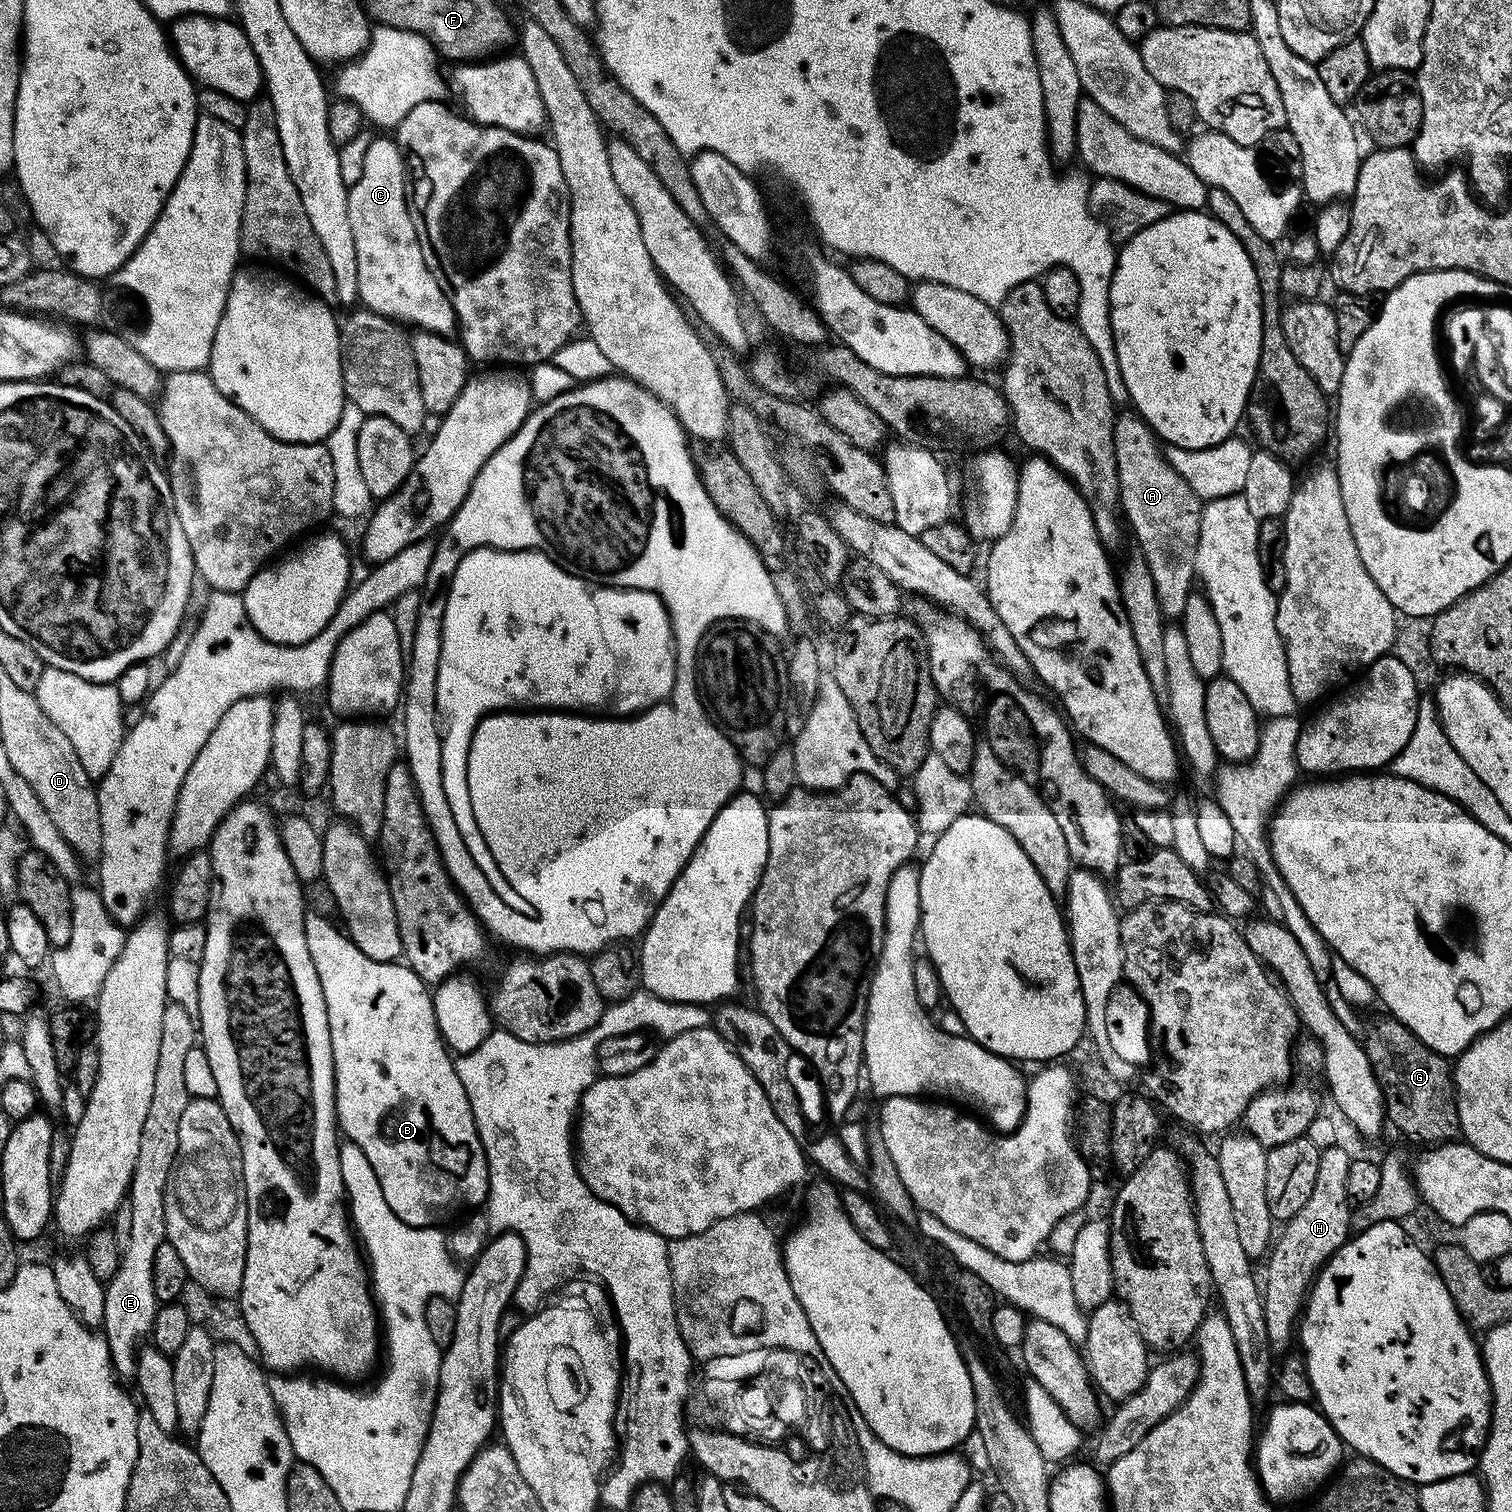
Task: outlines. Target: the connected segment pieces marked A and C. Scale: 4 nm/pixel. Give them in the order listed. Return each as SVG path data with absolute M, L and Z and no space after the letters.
M1117 415L1114 426L1114 458L1122 516L1131 535L1132 532L1136 535L1135 547L1146 558L1146 566L1150 566L1160 613L1166 618L1179 618L1186 610L1186 598L1193 595L1197 579L1196 551L1202 501L1190 490L1186 478L1172 467L1161 441L1148 423L1139 415L1131 415Z
M388 134L377 135L366 150L362 165L362 178L348 189L348 213L350 230L354 230L354 251L358 253L358 294L359 303L367 311L377 312L401 325L416 324L417 329L433 332L439 336L451 337L457 331L456 315L434 274L422 258L422 246L414 226L413 211L410 207L410 180L406 175L404 156L395 139Z

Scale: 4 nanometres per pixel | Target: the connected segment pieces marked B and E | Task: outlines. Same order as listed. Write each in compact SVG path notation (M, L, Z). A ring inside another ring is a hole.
M312 911L304 913L304 933L306 934L306 950L310 950L310 958L314 962L314 970L318 970L318 982L322 982L322 994L326 1002L326 1014L330 1026L330 1046L334 1058L334 1082L336 1083L336 1123L339 1131L349 1140L353 1140L366 1154L370 1166L374 1166L374 1174L378 1174L378 1186L382 1186L382 1198L386 1198L386 1206L394 1210L402 1222L415 1228L431 1228L439 1225L443 1216L459 1210L463 1204L469 1204L472 1210L479 1209L488 1196L488 1159L484 1157L484 1147L474 1122L474 1114L470 1110L470 1098L466 1098L466 1086L462 1086L462 1078L458 1078L453 1053L440 1035L440 1027L434 1014L432 992L429 985L414 974L407 963L389 962L379 964L374 958L366 958L358 946L333 921L326 916L319 916Z
M168 1003L162 1014L162 1043L158 1045L158 1070L154 1070L154 1095L150 1097L150 1110L146 1113L146 1123L142 1125L142 1142L138 1145L138 1162L134 1162L132 1178L136 1196L130 1199L132 1215L130 1242L122 1246L117 1273L108 1280L104 1290L102 1335L110 1350L112 1371L121 1381L131 1381L135 1377L136 1353L141 1343L139 1340L143 1336L145 1339L151 1333L154 1314L158 1307L154 1294L154 1254L158 1251L158 1246L166 1243L166 1190L178 1154L178 1121L182 1119L182 1110L186 1110L190 1099L186 1090L186 1081L184 1081L184 1063L186 1054L190 1054L190 1050L197 1047L197 1044L197 1021L190 1014L186 1014L183 1003Z

